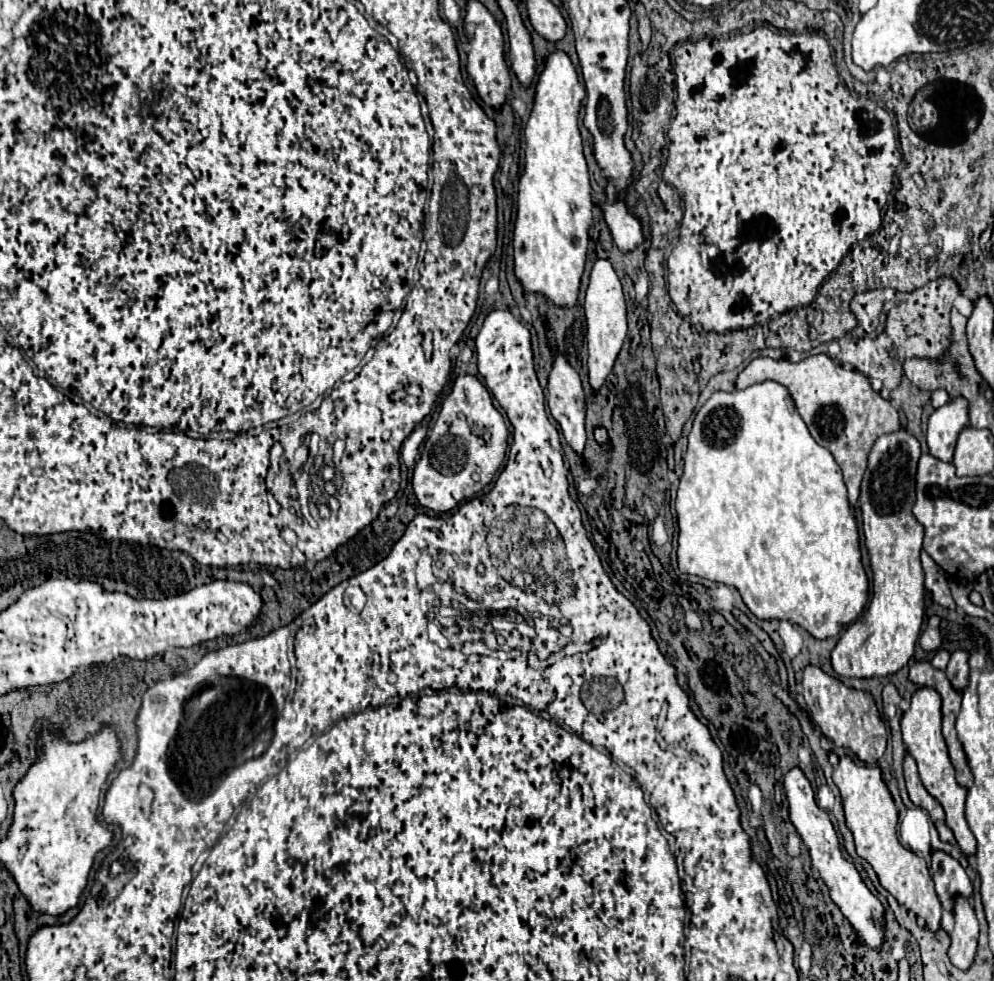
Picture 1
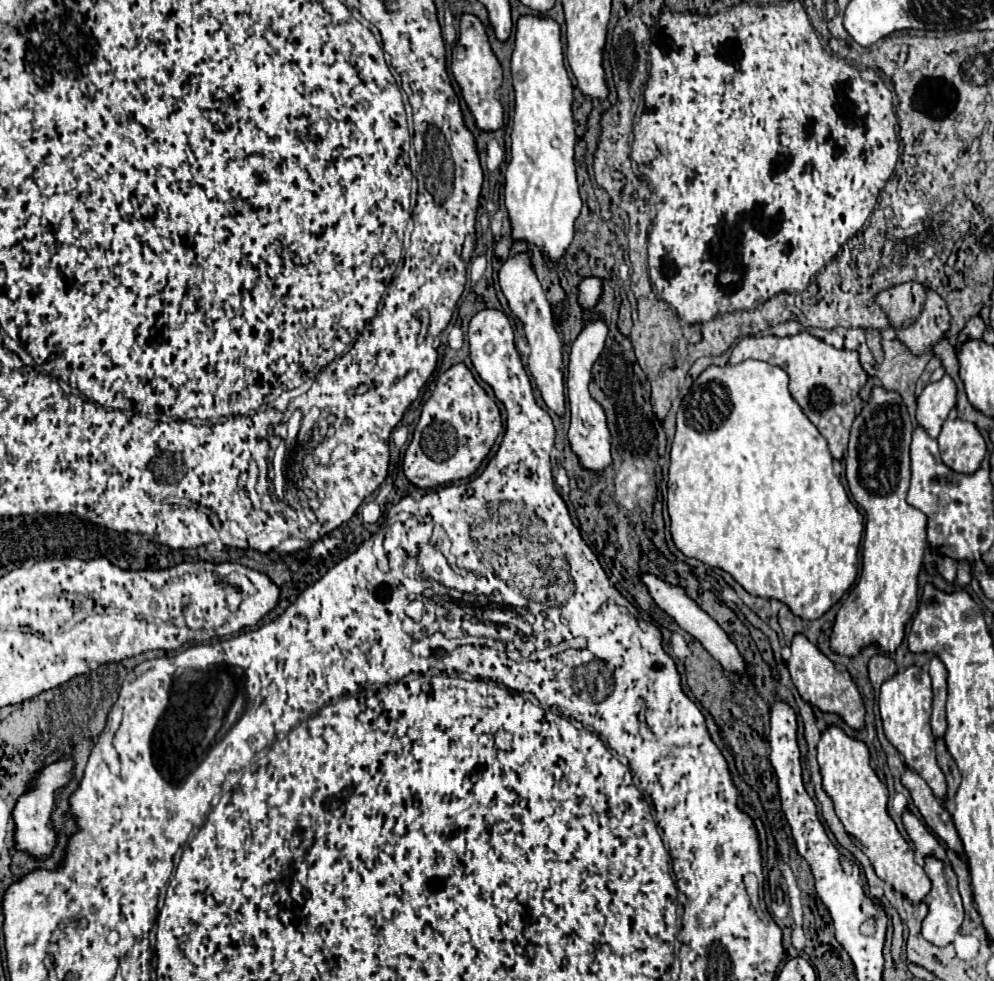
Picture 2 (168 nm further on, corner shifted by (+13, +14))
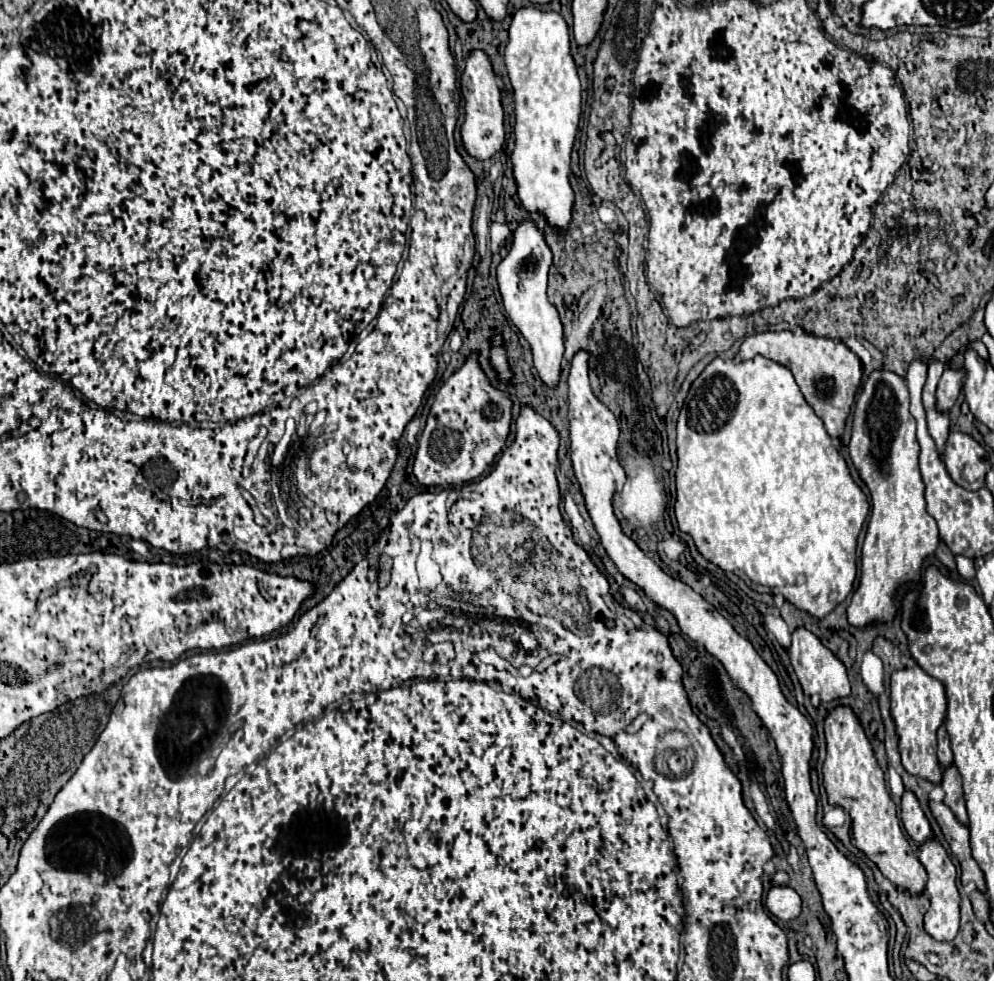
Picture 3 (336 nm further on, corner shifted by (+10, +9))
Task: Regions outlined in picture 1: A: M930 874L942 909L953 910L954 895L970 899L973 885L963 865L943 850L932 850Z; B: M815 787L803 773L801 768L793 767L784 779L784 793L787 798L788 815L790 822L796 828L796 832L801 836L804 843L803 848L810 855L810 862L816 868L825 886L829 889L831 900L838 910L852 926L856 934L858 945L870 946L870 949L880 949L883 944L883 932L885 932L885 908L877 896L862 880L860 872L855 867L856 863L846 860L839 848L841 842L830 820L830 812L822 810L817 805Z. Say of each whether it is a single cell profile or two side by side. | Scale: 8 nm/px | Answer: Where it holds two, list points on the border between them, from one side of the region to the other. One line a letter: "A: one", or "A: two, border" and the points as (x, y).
A: one
B: one

